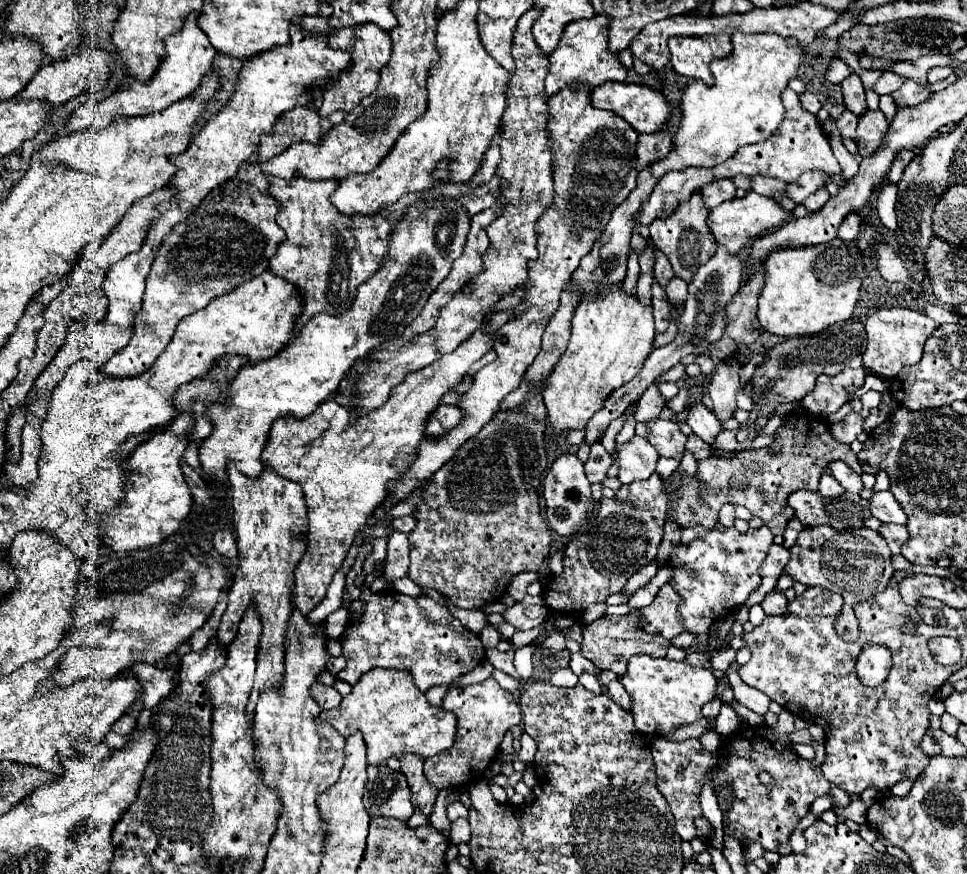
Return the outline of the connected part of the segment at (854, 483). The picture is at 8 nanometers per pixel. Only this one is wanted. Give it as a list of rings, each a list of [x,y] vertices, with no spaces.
[[[832,461],[830,463],[830,469],[832,469],[832,475],[840,481],[840,485],[850,491],[850,493],[860,493],[864,489],[864,483],[862,483],[862,477],[850,469],[844,461]]]

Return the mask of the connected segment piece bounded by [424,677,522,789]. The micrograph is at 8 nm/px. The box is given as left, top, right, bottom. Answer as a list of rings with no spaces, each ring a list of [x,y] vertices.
[[[492,677],[464,689],[452,687],[444,697],[442,707],[458,717],[458,729],[456,729],[456,743],[452,749],[442,751],[440,755],[424,761],[424,775],[438,789],[460,787],[470,783],[470,779],[478,777],[498,755],[504,733],[512,725],[518,725],[522,721],[520,707],[514,701],[512,693],[502,689]]]

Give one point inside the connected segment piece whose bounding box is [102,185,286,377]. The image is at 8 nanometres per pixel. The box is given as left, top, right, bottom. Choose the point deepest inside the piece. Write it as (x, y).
(219, 246)

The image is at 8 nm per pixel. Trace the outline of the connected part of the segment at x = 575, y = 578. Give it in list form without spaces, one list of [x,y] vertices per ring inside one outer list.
[[[658,473],[646,481],[630,483],[630,499],[624,503],[602,497],[594,525],[568,543],[564,551],[564,573],[560,577],[552,575],[544,585],[542,597],[546,605],[558,613],[574,613],[586,609],[590,603],[600,603],[620,593],[630,575],[656,557],[666,509],[664,483]]]

